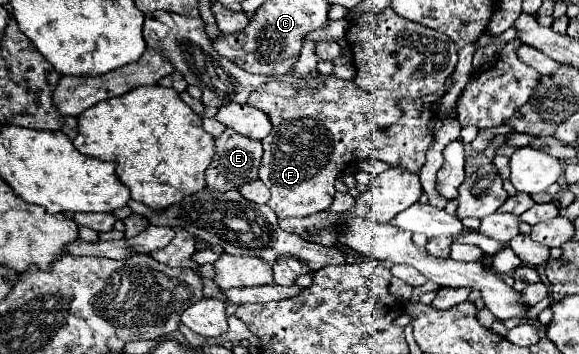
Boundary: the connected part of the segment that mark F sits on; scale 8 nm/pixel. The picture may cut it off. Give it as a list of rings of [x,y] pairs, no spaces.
[[[324,76],[326,82],[322,88],[314,92],[302,92],[286,82],[268,82],[260,86],[260,90],[254,90],[248,96],[248,104],[254,108],[260,108],[268,114],[272,122],[272,132],[262,140],[264,144],[264,156],[260,166],[260,180],[270,190],[268,206],[276,212],[278,218],[292,218],[292,216],[310,216],[320,210],[328,210],[334,196],[334,180],[344,170],[344,166],[352,162],[362,162],[368,158],[378,158],[388,162],[390,166],[402,168],[406,172],[418,174],[420,168],[426,162],[426,152],[434,142],[434,136],[426,130],[428,120],[434,118],[432,104],[450,88],[452,80],[448,78],[446,86],[440,88],[432,98],[424,98],[420,102],[400,102],[402,118],[392,124],[390,128],[376,128],[372,122],[372,96],[364,90],[360,90],[352,80],[338,80],[334,76]]]

